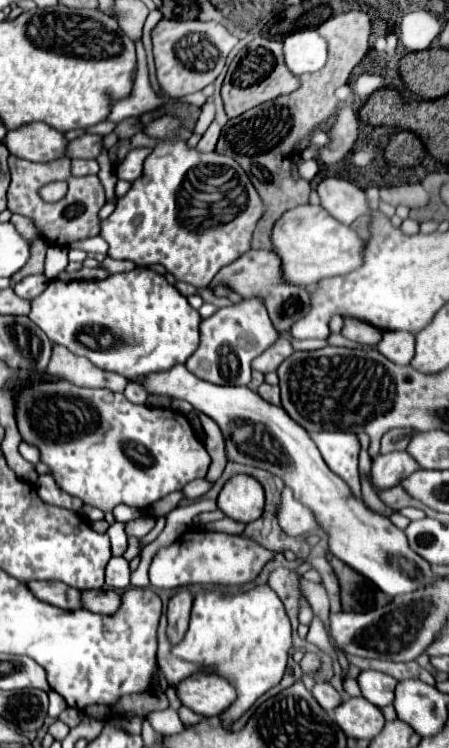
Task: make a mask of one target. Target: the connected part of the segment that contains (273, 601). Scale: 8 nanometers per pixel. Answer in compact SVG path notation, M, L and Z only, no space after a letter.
M265 584L241 594L197 594L187 634L177 646L171 646L165 638L165 616L161 616L157 630L157 662L171 684L177 684L179 680L203 668L211 668L235 686L237 698L233 706L219 714L221 726L225 730L231 730L233 722L237 722L261 694L281 682L287 668L289 648L289 618L279 596L273 594L273 590Z

